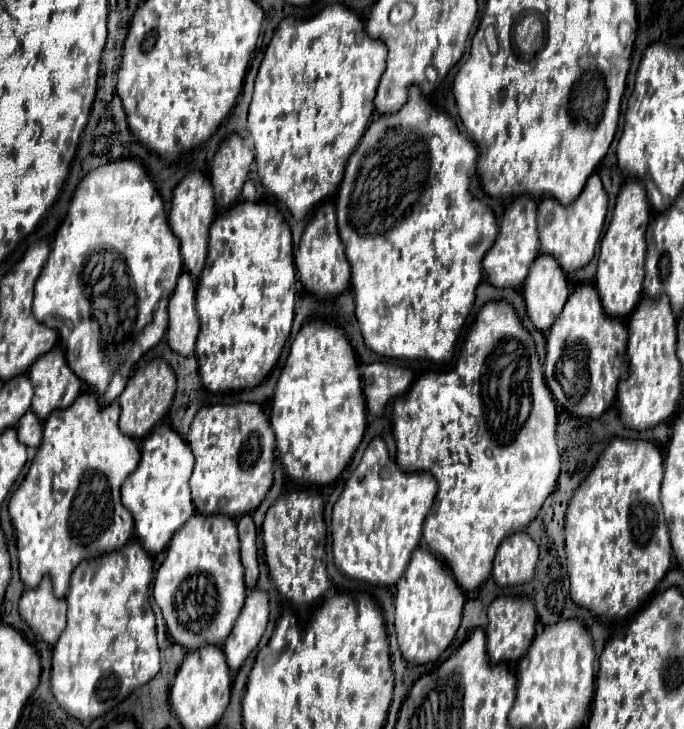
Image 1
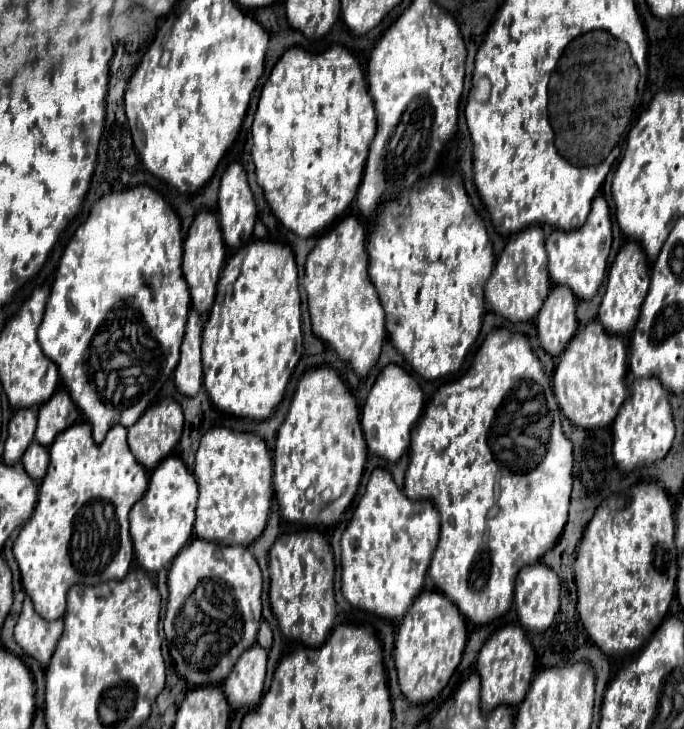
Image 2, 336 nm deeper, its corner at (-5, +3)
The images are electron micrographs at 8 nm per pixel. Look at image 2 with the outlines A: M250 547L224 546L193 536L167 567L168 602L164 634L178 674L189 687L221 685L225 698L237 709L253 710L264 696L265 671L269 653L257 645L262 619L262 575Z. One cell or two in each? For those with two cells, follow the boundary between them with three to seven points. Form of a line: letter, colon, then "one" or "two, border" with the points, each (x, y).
A: two, border (256, 644), (248, 648), (239, 657), (221, 684)

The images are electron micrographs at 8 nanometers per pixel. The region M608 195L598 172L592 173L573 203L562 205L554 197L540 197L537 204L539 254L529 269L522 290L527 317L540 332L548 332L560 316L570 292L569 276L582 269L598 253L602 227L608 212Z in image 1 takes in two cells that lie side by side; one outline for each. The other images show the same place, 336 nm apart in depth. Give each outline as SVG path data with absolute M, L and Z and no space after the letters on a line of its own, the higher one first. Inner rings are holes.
M597 171L590 175L584 190L581 190L580 195L569 205L562 205L554 197L540 197L537 204L539 252L552 255L569 276L582 269L598 253L608 203L608 195Z
M539 253L522 290L527 317L540 332L548 332L560 316L570 292L570 279L552 255Z

